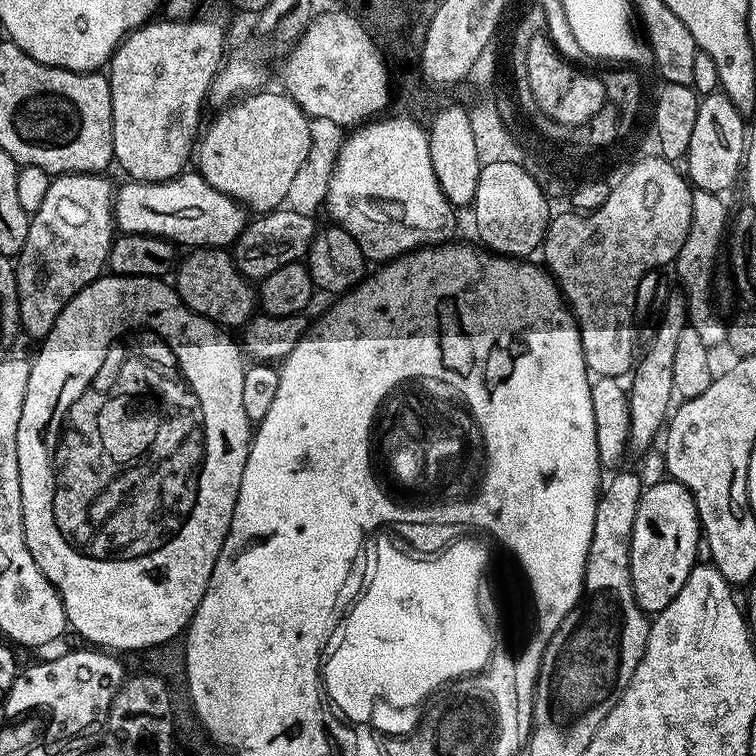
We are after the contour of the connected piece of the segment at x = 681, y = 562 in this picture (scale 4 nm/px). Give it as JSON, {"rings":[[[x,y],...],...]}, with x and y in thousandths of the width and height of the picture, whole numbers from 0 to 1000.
{"rings":[[[877,632],[869,640],[857,640],[844,664],[844,680],[839,685],[836,702],[836,726],[833,728],[833,759],[836,779],[841,787],[844,802],[853,812],[866,812],[881,802],[902,780],[902,775],[913,765],[915,753],[922,750],[921,729],[929,725],[929,700],[926,683],[921,679],[921,665],[915,649],[902,643],[896,635]]]}

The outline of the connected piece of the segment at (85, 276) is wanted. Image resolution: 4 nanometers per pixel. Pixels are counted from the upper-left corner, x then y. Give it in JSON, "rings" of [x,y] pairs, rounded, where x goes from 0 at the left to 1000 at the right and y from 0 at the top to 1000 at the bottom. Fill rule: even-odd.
{"rings":[[[86,230],[83,233],[75,233],[70,237],[66,251],[61,251],[61,262],[57,265],[56,272],[50,272],[50,278],[41,282],[37,294],[34,320],[29,325],[25,340],[19,349],[21,356],[21,377],[24,378],[24,399],[26,401],[26,431],[33,446],[36,443],[44,444],[48,452],[57,451],[58,446],[66,442],[66,437],[71,431],[71,426],[77,421],[79,411],[85,409],[115,376],[123,376],[139,358],[143,348],[143,337],[148,329],[151,316],[151,243],[147,243],[140,234],[142,231],[138,230]]]}

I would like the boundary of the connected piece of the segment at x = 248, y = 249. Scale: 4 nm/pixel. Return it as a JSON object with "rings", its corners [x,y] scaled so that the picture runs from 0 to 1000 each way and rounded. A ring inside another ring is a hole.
{"rings":[[[380,272],[360,276],[336,290],[336,294],[329,292],[324,298],[321,310],[307,325],[312,354],[324,369],[336,373],[349,370],[376,351],[398,345],[421,306],[421,296],[417,296],[419,292],[414,287],[389,280]]]}

